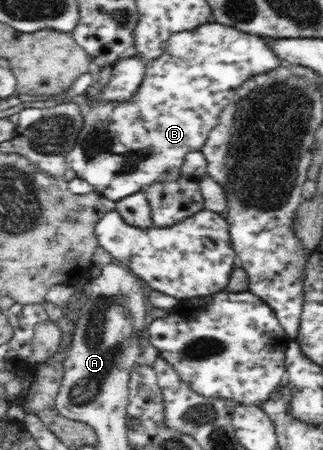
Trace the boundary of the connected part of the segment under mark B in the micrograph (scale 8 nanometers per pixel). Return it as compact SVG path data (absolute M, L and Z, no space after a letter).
M209 21L187 32L172 35L163 55L147 62L145 78L137 96L127 103L93 103L83 113L84 123L72 149L67 153L68 168L87 181L95 191L109 200L121 200L135 194L151 182L175 180L185 156L201 151L219 115L232 102L235 92L247 80L281 65L281 57L273 53L266 38Z

